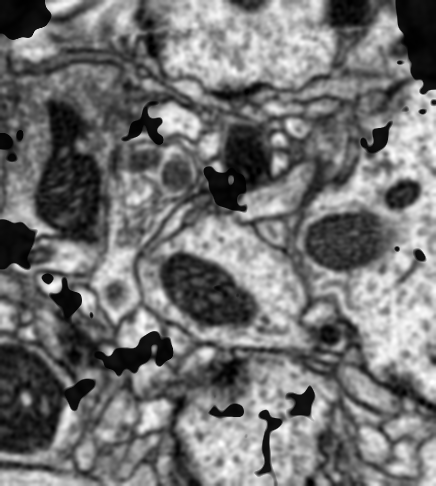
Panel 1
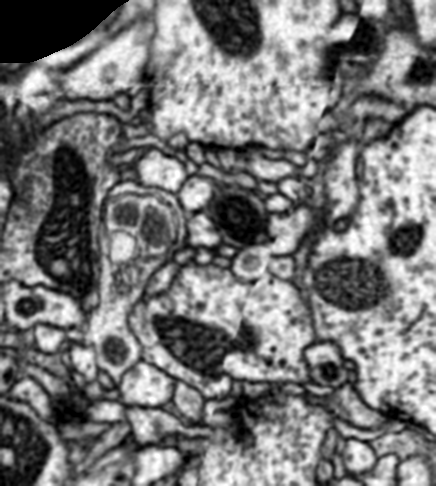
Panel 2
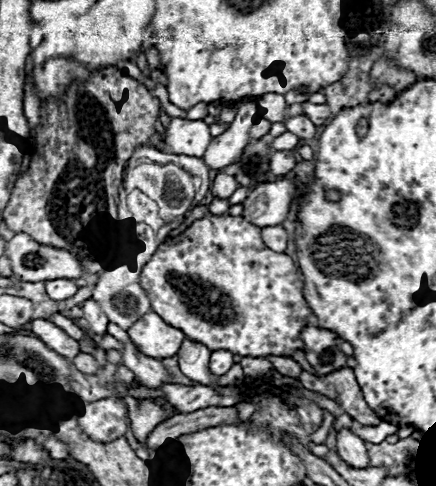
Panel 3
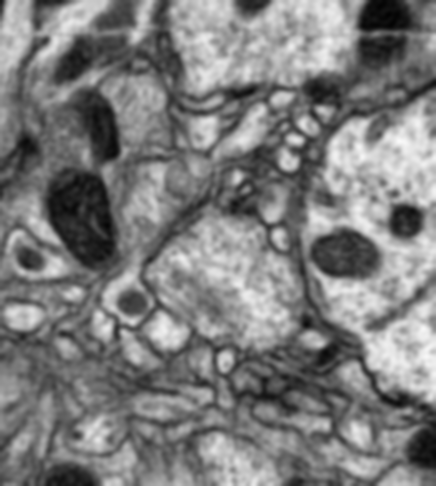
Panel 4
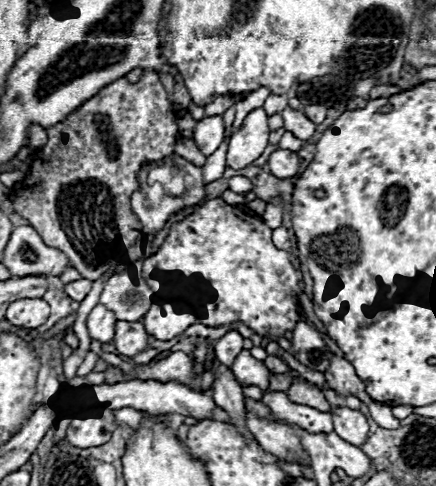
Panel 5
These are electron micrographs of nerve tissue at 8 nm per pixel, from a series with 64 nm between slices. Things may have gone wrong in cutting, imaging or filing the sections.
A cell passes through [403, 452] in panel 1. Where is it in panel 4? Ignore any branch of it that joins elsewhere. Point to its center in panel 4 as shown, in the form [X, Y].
[368, 467]

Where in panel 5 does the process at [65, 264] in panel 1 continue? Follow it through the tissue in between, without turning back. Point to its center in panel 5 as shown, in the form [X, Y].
[26, 255]

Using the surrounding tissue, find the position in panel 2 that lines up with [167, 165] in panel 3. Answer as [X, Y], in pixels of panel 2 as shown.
[147, 199]

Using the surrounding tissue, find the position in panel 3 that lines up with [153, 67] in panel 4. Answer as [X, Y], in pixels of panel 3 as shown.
[144, 76]

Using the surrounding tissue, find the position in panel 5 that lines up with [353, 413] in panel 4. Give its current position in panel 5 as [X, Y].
[349, 413]

